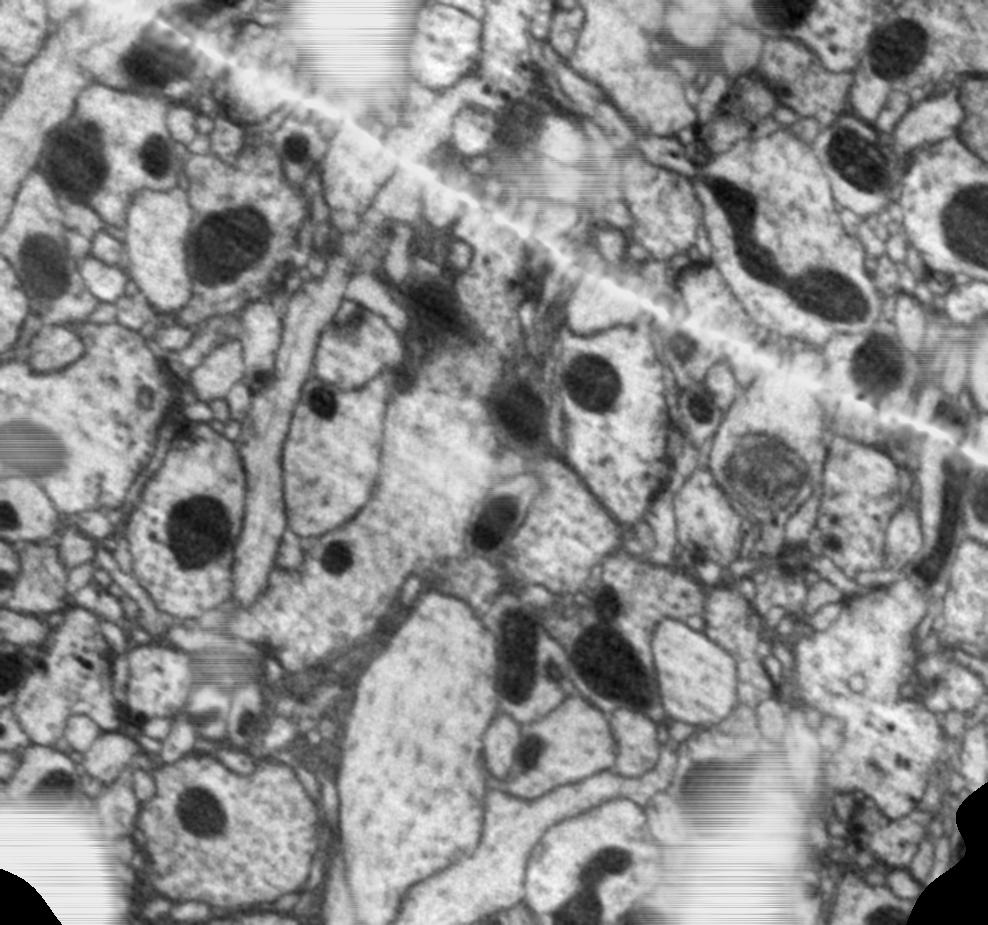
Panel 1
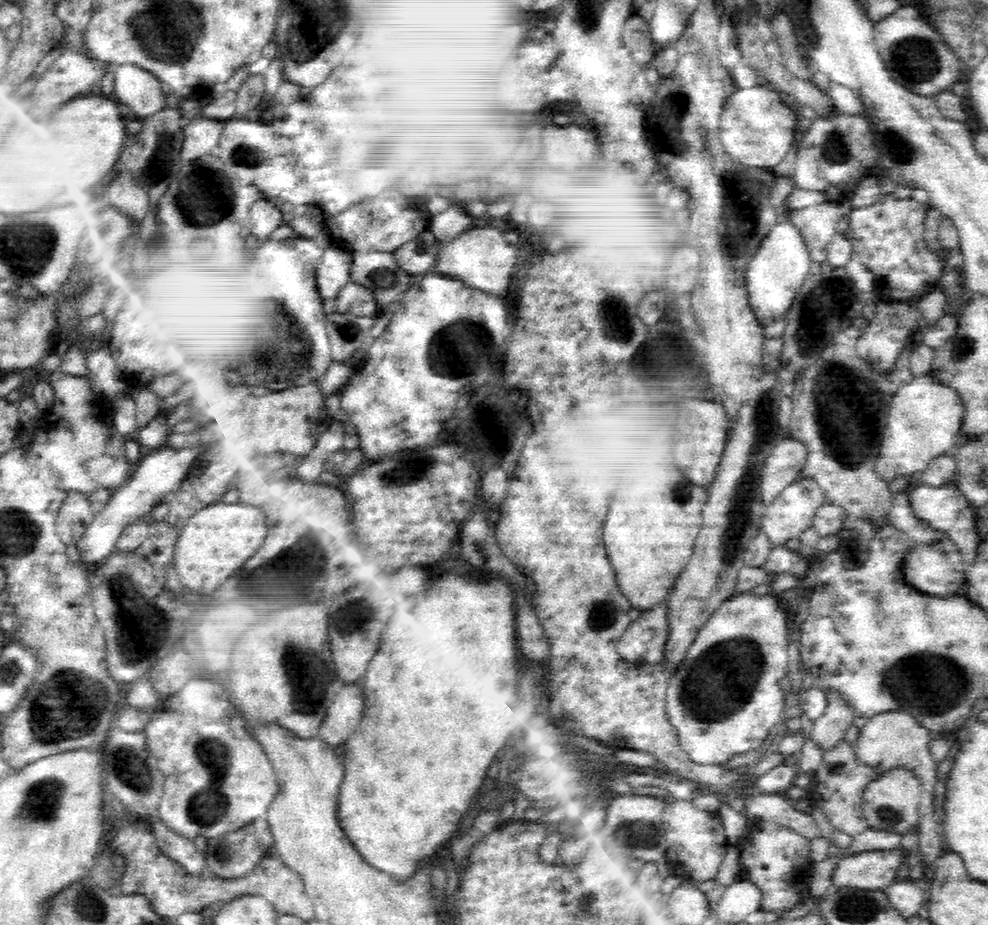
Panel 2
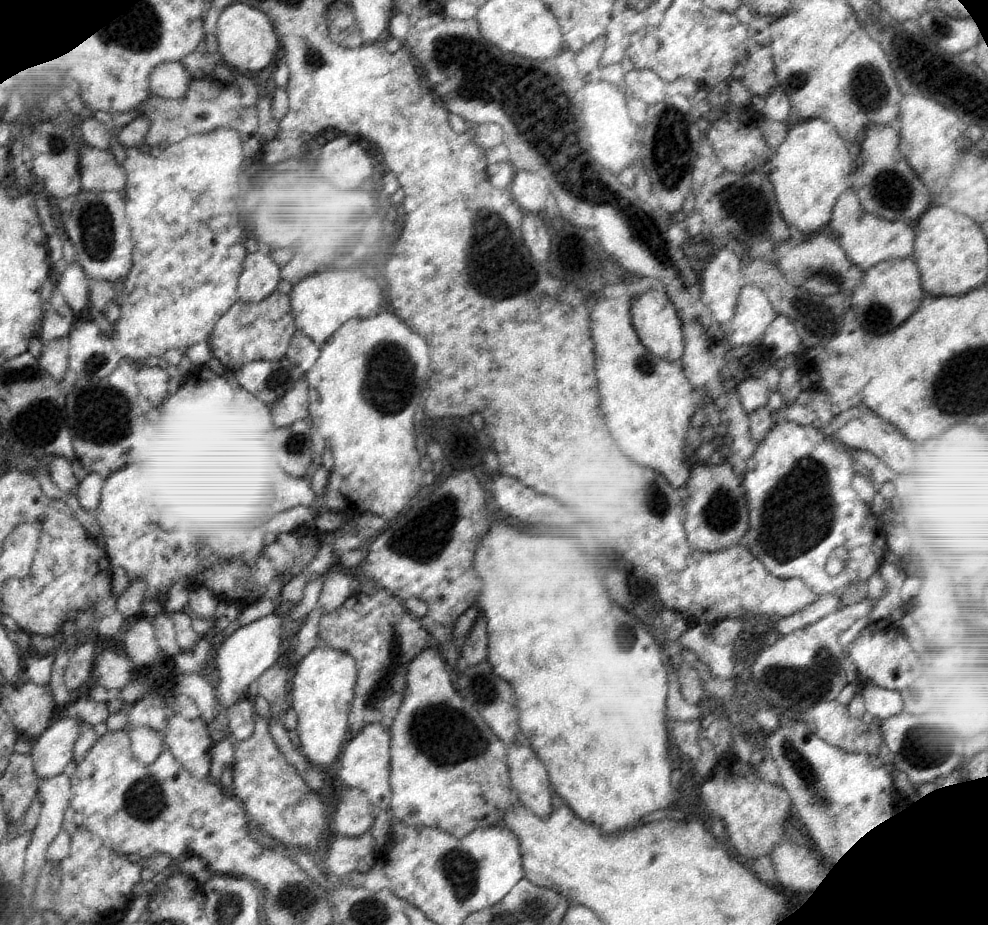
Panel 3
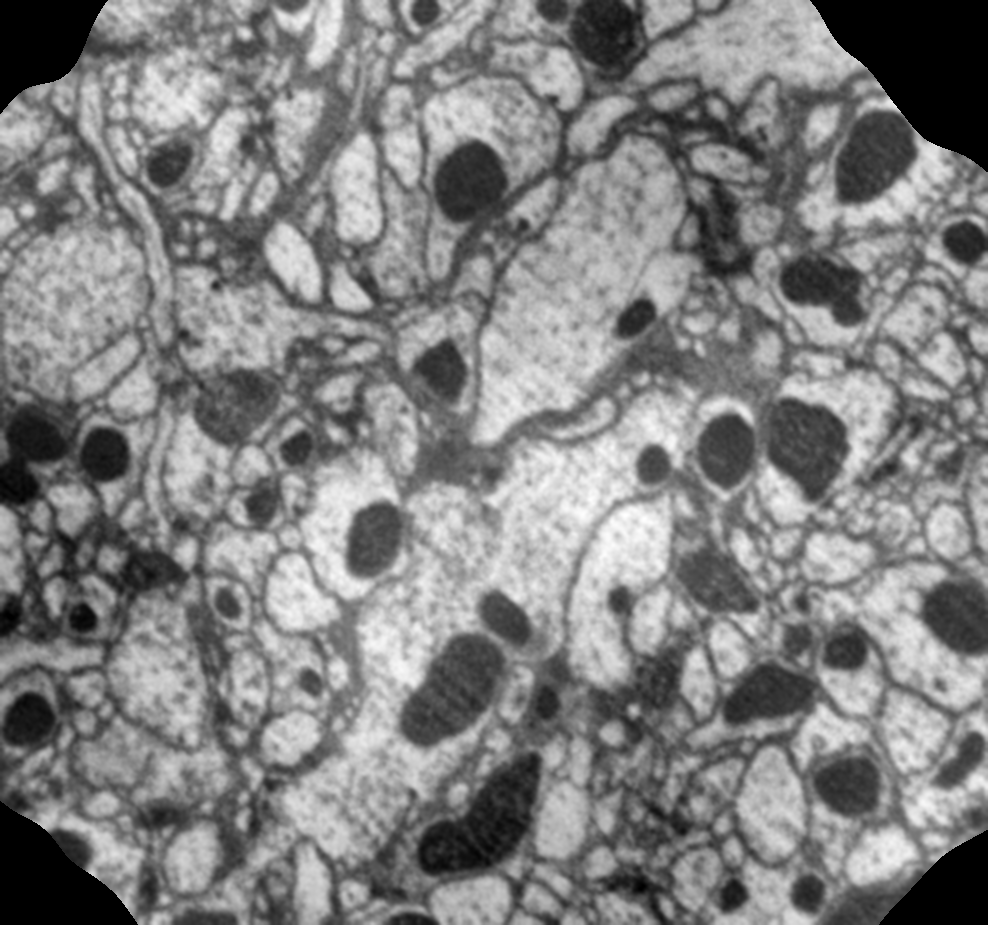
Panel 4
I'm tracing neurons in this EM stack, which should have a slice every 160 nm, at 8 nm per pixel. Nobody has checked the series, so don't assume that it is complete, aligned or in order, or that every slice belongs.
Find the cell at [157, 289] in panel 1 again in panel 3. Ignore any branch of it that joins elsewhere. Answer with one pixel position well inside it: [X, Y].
[809, 171]

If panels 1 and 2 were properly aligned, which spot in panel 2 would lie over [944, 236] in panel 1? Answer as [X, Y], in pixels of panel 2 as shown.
[208, 51]

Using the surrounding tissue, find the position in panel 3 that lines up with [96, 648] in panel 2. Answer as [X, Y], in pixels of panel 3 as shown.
[285, 847]

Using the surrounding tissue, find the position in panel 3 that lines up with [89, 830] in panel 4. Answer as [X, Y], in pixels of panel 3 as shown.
[141, 45]

